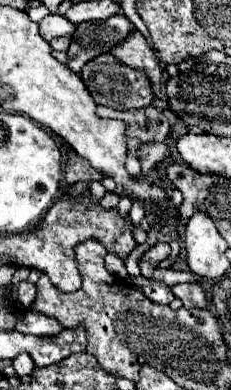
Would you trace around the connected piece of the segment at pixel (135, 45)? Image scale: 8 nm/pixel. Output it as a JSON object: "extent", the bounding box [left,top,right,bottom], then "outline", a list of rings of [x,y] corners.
{"extent":[113,30,163,96],"outline":[[[133,30],[121,44],[117,44],[113,48],[113,56],[135,70],[143,70],[151,80],[153,94],[157,96],[161,92],[163,72],[159,68],[159,60],[139,30]]]}

